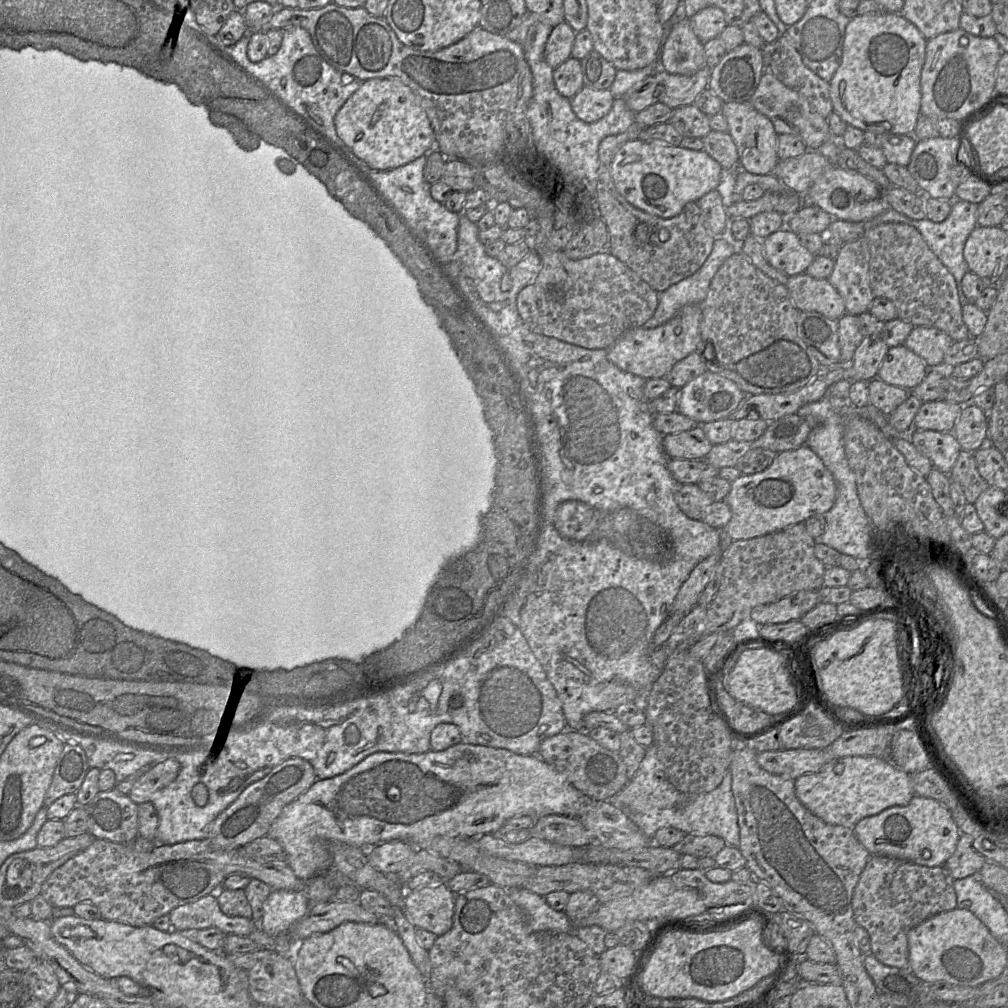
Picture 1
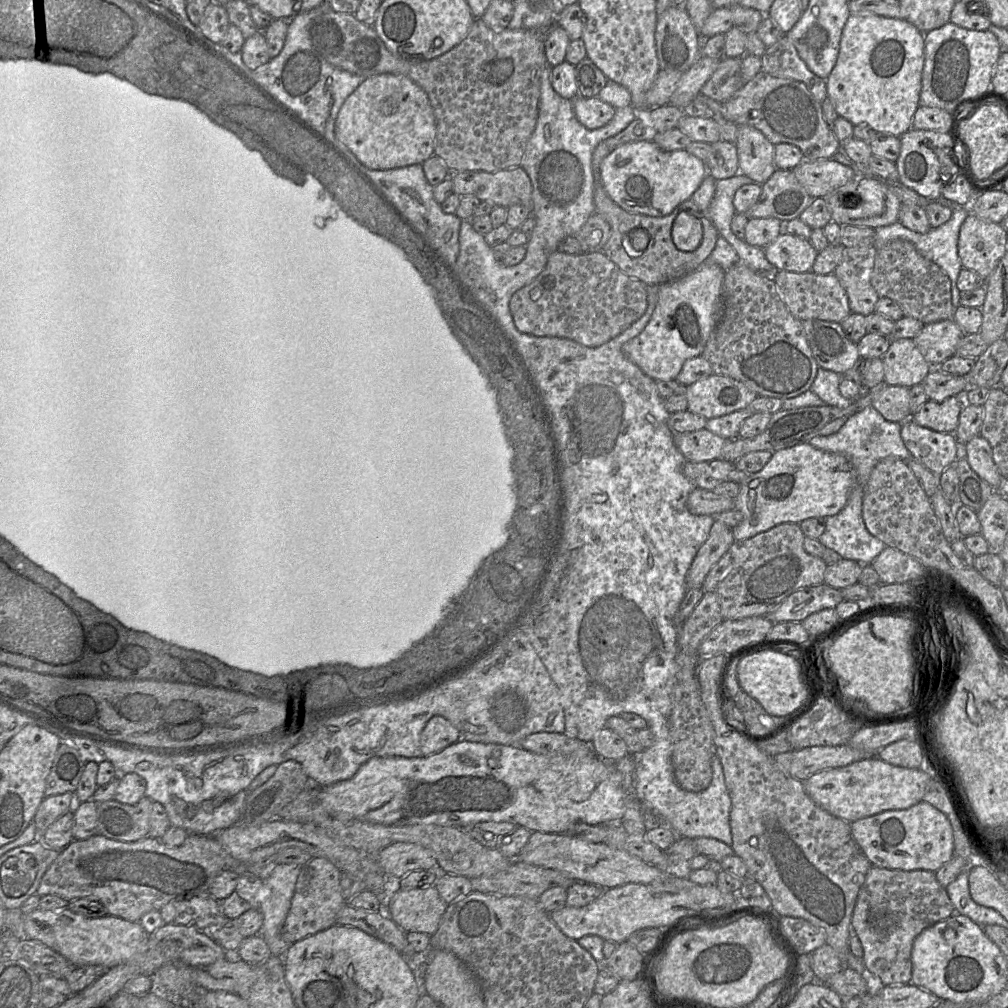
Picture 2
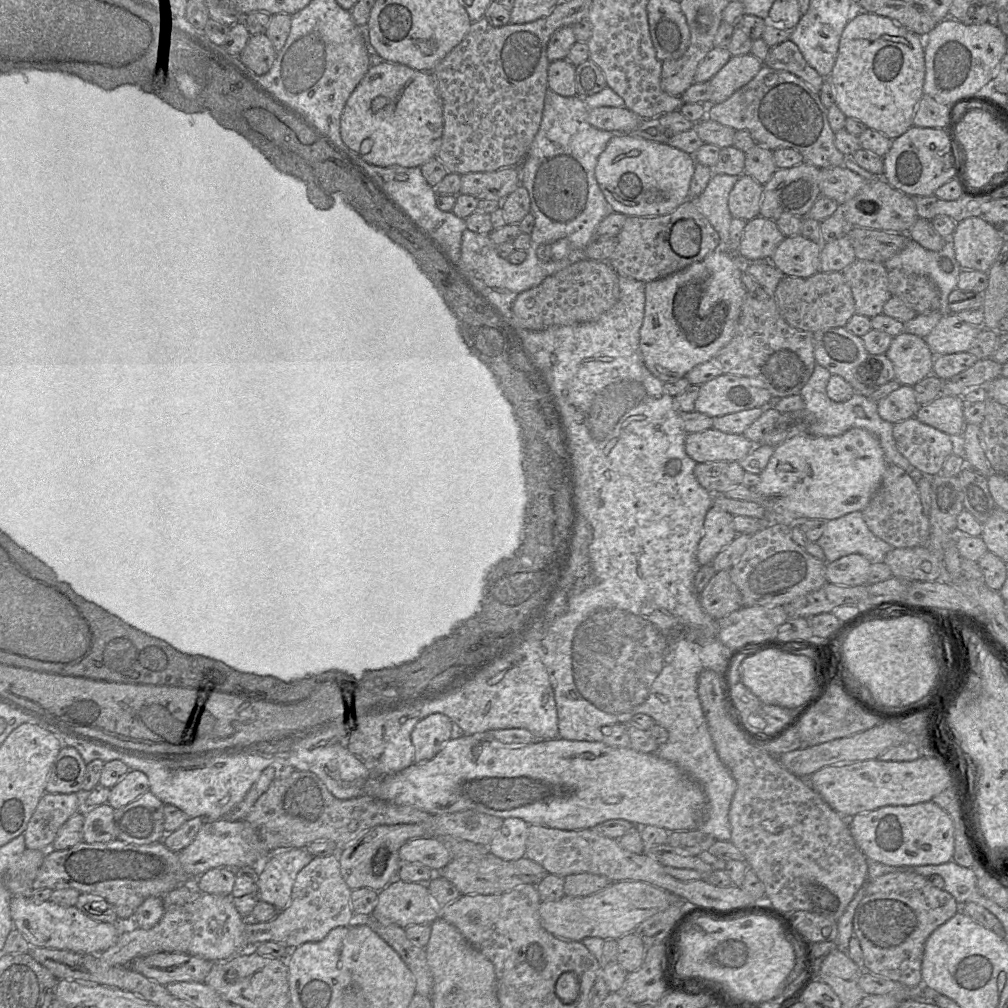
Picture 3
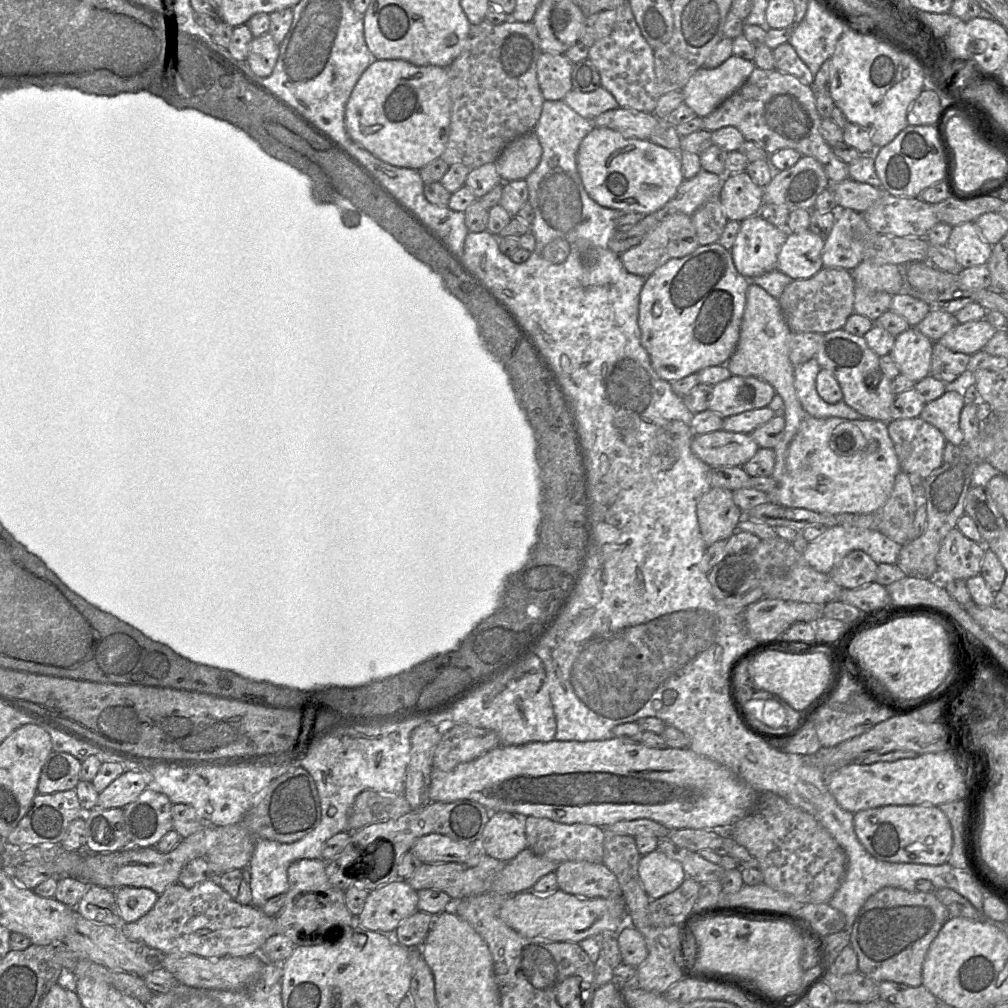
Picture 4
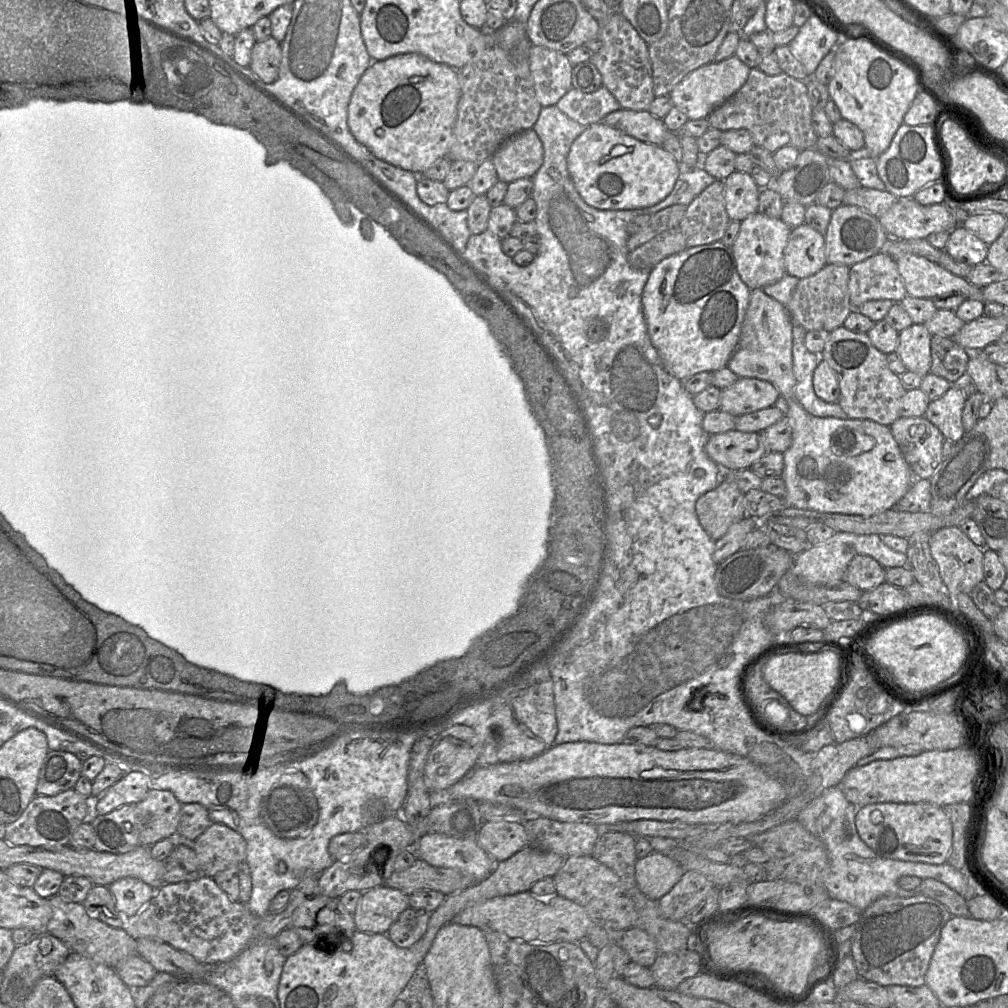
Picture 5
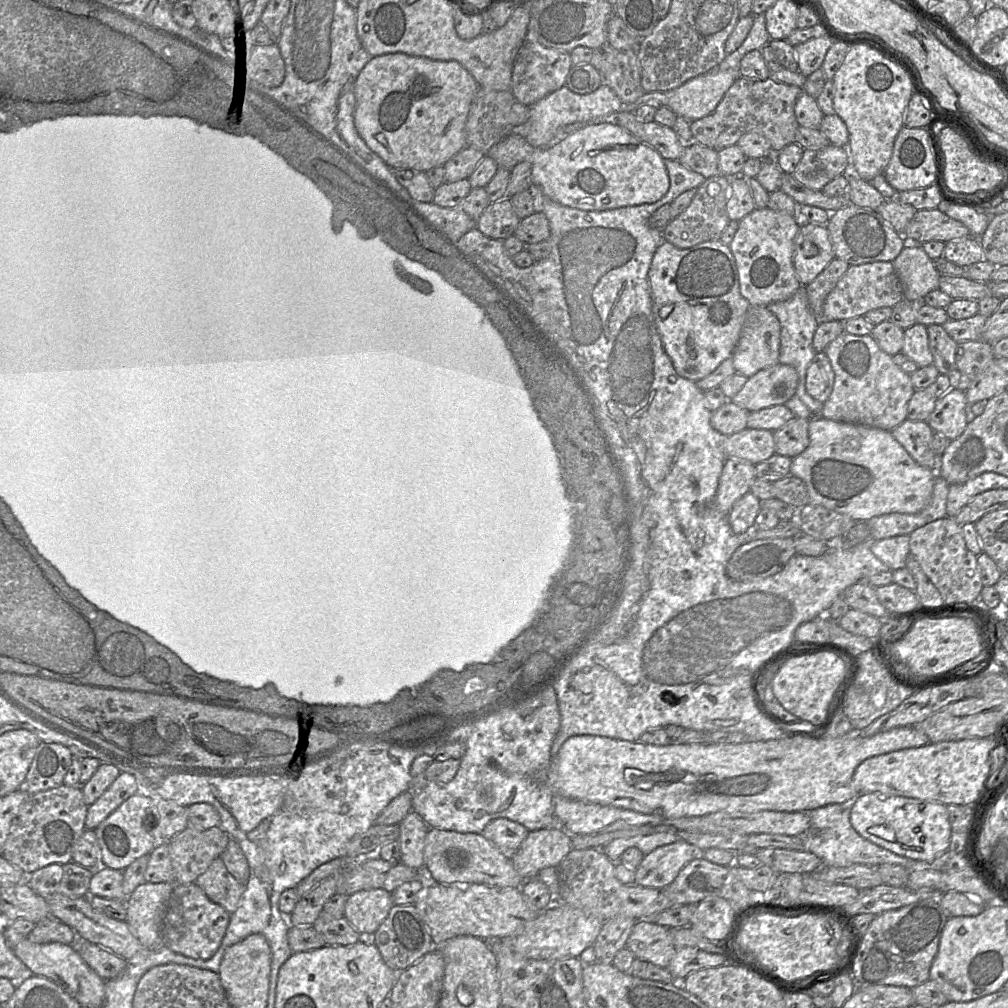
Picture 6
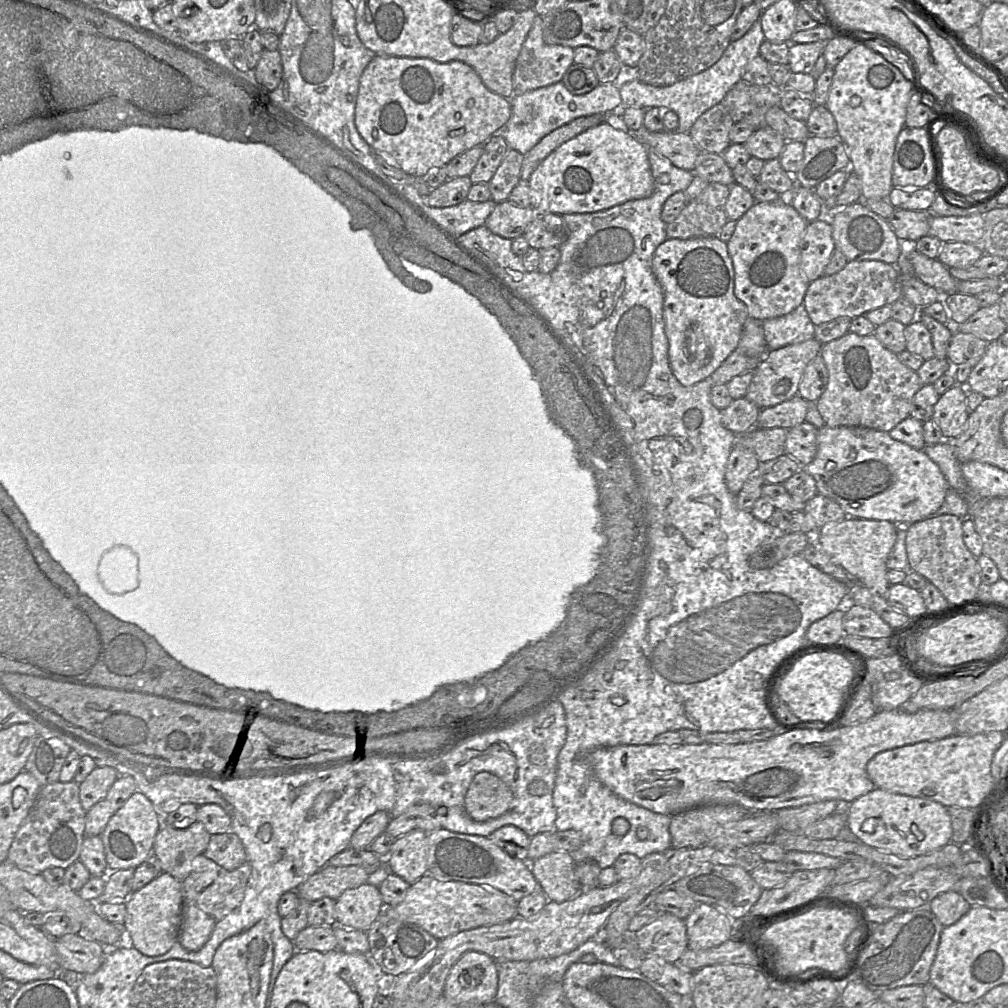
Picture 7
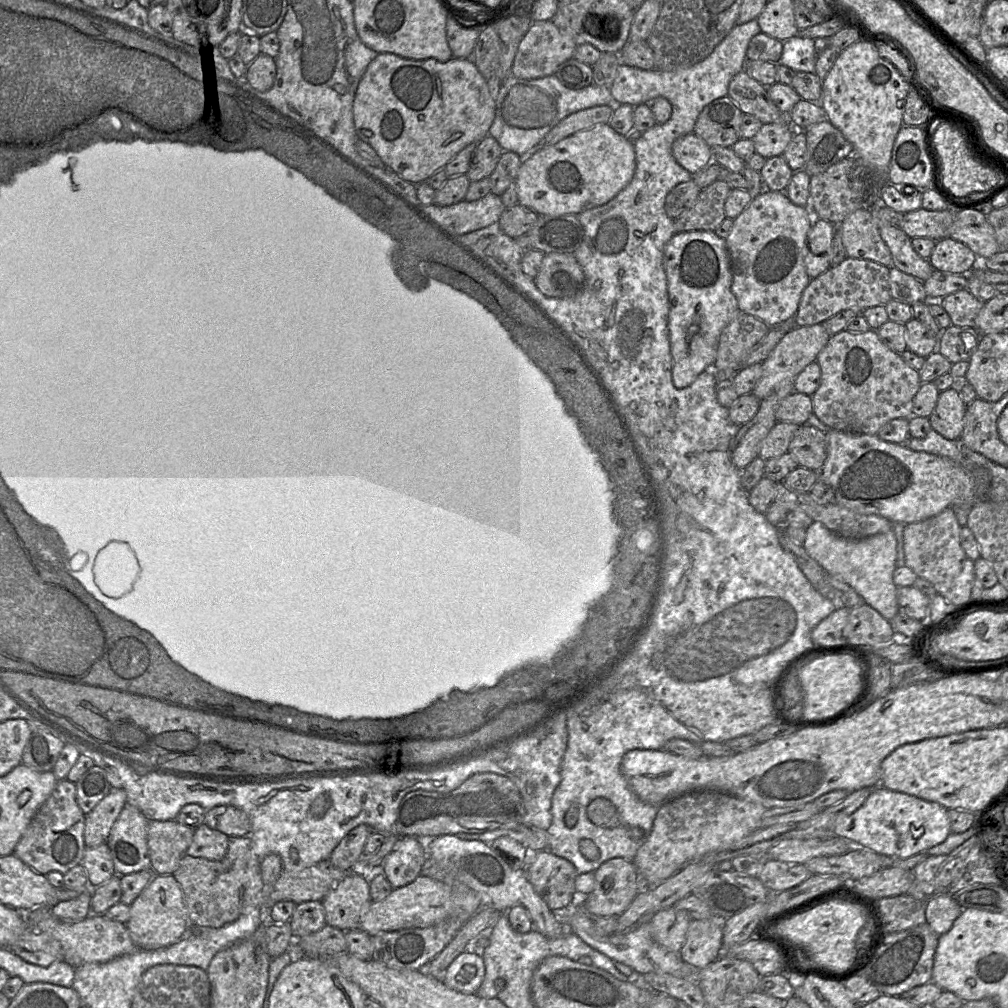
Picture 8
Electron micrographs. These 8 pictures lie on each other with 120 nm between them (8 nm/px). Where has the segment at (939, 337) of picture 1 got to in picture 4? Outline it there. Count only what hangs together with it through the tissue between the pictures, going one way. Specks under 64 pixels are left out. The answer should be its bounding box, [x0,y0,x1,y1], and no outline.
[938,319,996,355]

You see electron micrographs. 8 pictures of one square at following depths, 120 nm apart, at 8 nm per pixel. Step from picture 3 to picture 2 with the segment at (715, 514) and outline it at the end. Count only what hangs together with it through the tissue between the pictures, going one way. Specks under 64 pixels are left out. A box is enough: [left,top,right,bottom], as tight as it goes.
[686,519,734,590]

